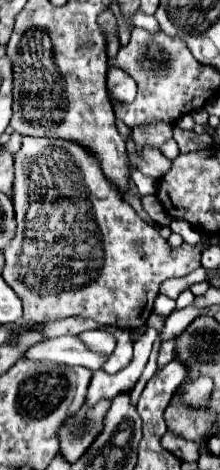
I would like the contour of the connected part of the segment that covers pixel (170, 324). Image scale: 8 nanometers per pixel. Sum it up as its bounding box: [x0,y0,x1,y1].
[159,305,203,341]

